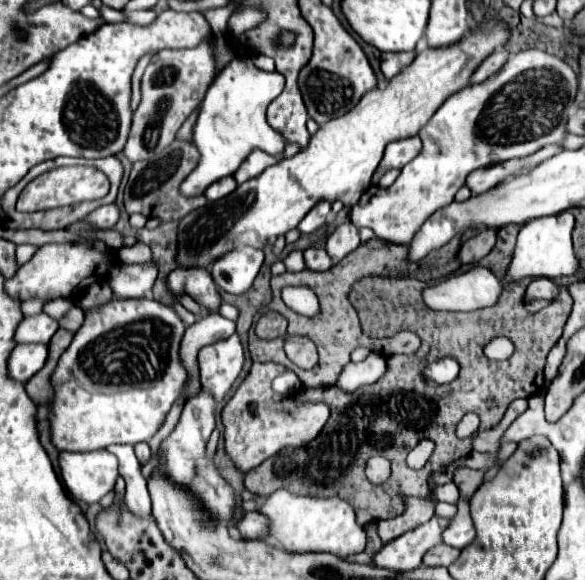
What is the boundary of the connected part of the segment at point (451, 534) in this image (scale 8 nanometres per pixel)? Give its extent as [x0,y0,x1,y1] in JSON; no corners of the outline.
[443,501,475,549]

